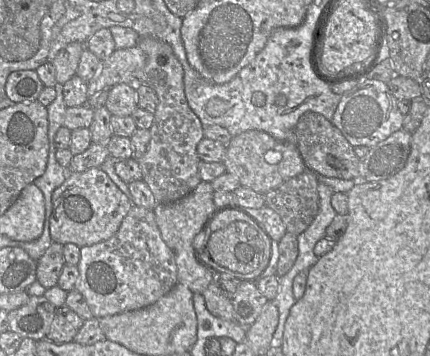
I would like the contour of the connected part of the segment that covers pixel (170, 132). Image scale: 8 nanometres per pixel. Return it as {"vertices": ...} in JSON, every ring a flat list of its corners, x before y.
{"vertices":[[141,37,137,45,145,53,146,63,139,81,135,83,137,86,143,84,151,87,158,97,158,105,153,113,154,120,149,129,149,145,144,155,138,161,142,170,143,180,150,188,156,203,170,204,190,194,202,181,199,174,199,163,201,160,197,153,197,145,204,137,204,128,187,102,184,89,184,70,172,47,162,40,150,37]]}

